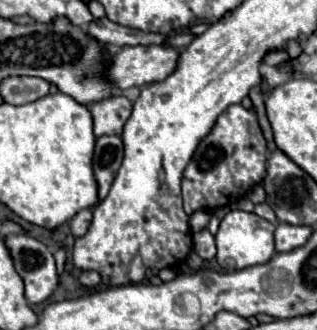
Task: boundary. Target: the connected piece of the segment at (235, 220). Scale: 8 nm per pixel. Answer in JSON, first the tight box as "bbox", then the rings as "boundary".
{"bbox":[215,210,275,270],"boundary":[[[231,210],[219,224],[219,230],[215,234],[217,240],[217,262],[223,270],[243,270],[255,264],[265,264],[275,252],[273,244],[273,232],[275,224],[269,220],[261,220],[255,212],[243,212],[243,210]]]}

